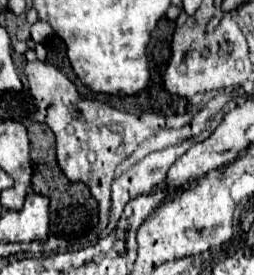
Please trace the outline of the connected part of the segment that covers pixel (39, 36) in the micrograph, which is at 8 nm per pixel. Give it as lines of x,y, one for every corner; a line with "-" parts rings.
35,22
31,26
31,40
33,42
45,42
51,34
53,34
53,30
51,30
51,26
47,22

